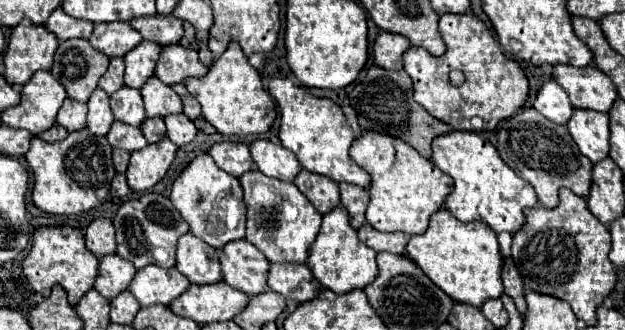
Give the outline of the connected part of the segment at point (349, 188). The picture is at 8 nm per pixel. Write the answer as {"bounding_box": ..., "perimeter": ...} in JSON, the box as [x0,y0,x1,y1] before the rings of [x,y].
{"bounding_box":[340,184,370,228],"perimeter":[[[340,184],[340,196],[342,196],[342,206],[348,210],[350,214],[350,224],[352,228],[360,228],[366,222],[366,206],[370,202],[368,190],[360,188],[360,186],[352,186],[352,184]]]}

